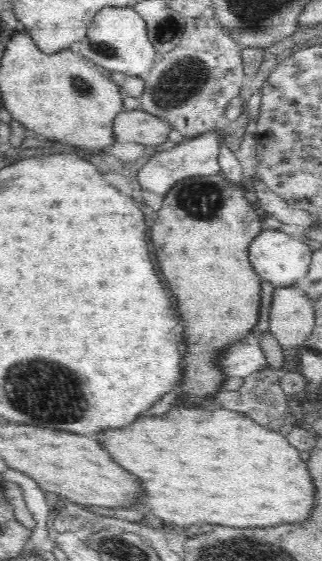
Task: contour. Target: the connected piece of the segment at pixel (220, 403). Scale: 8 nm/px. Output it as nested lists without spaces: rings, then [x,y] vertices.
[[[262,368],[260,371],[250,373],[248,377],[244,378],[241,387],[235,391],[216,390],[211,399],[213,408],[224,408],[232,411],[239,411],[256,423],[268,427],[269,423],[281,419],[287,411],[289,398],[282,388],[280,388],[281,373],[279,370],[273,368]]]

